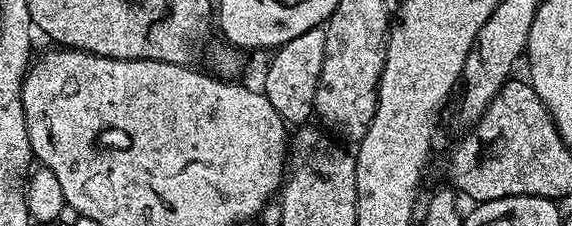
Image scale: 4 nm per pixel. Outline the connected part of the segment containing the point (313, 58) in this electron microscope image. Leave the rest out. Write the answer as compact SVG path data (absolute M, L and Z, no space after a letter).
M322 26L288 40L273 51L274 59L266 70L266 99L276 108L283 122L287 124L306 124L315 113L314 97L316 96L321 69L324 68L326 31Z

